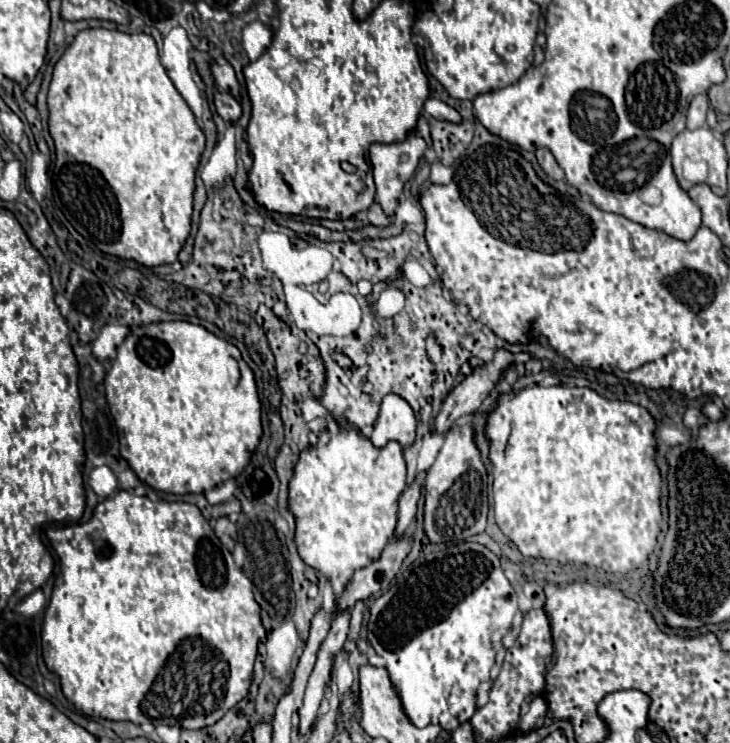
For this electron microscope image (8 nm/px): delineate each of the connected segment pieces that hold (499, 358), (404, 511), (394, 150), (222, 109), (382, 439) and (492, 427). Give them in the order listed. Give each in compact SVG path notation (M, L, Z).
M497 350L493 362L487 362L485 366L475 368L471 376L461 380L449 392L439 416L431 424L431 434L445 436L459 418L473 414L481 406L481 402L493 390L493 386L497 384L505 368L509 368L513 362L527 362L529 358L531 358L529 354L511 354L505 350Z
M419 480L403 492L403 496L401 496L401 500L399 500L399 520L397 520L397 528L395 528L393 538L403 536L405 530L407 530L407 526L413 522L415 512L417 512L419 494L421 494L421 484L419 484Z
M409 134L401 142L373 144L369 148L369 160L371 160L371 166L373 166L373 176L375 176L375 186L377 186L375 200L381 204L381 208L383 208L383 212L387 216L393 216L393 212L397 208L397 198L403 192L405 182L413 176L413 172L415 172L415 168L419 164L419 158L425 152L425 148L427 148L427 144L423 142L423 138L419 138L415 134Z
M215 90L213 102L215 102L217 114L219 114L223 120L235 122L235 120L241 116L241 106L239 106L239 102L237 102L233 96L229 96L229 92Z
M389 394L381 402L381 410L375 422L375 430L371 434L371 442L377 448L383 448L389 440L397 440L401 446L413 444L415 428L417 428L417 420L413 408L409 408L409 402L401 400L401 396L397 394Z
M529 386L517 392L499 394L497 406L485 418L485 434L489 438L489 460L493 464L493 498L495 498L495 520L501 532L519 548L523 556L549 558L559 562L583 562L595 568L603 568L605 572L625 574L637 566L641 566L649 552L653 552L657 544L659 520L661 520L661 504L659 504L659 488L661 474L653 464L655 458L655 420L649 416L645 408L631 402L607 400L589 388L569 388L569 386Z

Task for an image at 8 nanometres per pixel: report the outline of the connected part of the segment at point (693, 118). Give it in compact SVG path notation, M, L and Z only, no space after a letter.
M699 94L691 100L687 108L687 128L699 128L707 124L707 110L709 110L709 98L707 94Z

